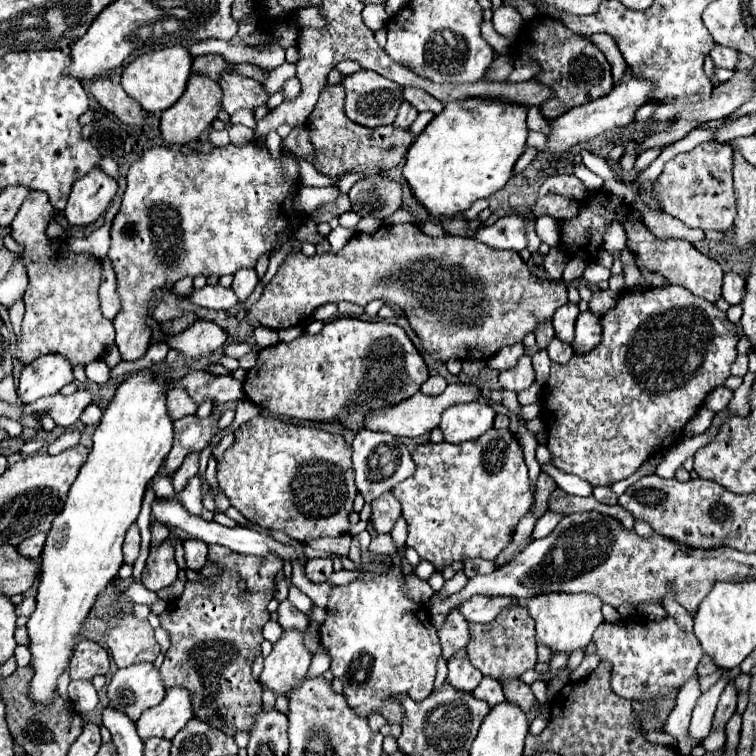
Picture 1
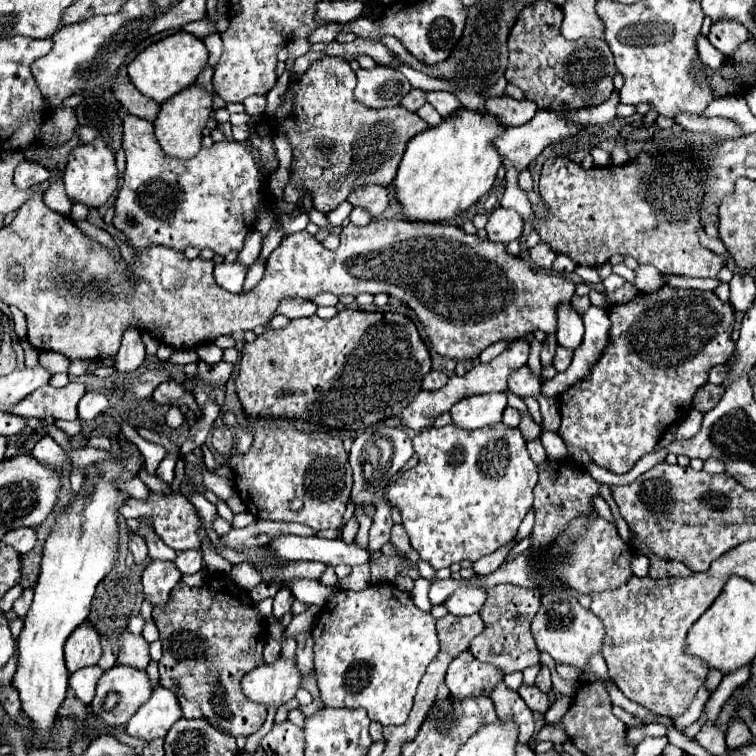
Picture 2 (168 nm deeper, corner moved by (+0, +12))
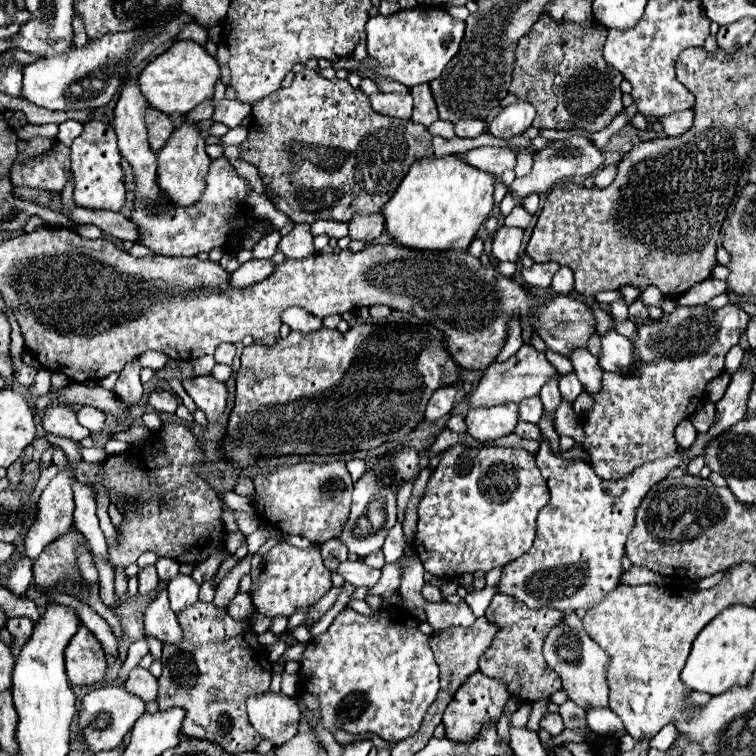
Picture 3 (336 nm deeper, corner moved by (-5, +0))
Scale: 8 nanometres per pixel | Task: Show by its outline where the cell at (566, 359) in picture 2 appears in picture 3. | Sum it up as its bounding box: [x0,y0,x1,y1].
[559,372,583,402]

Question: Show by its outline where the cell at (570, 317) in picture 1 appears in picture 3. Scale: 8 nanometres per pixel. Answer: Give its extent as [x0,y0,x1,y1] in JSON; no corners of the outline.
[571,348,603,396]

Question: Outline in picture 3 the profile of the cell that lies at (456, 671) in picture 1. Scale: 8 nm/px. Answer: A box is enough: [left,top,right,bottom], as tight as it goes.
[443,672,509,742]

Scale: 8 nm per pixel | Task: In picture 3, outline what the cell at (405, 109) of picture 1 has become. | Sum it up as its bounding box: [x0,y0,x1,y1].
[411,84,439,126]

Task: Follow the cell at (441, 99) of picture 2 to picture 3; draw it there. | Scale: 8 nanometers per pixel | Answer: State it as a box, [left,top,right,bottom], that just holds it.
[455,120,487,138]

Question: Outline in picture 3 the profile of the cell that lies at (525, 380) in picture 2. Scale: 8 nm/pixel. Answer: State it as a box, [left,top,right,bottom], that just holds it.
[519,396,543,424]

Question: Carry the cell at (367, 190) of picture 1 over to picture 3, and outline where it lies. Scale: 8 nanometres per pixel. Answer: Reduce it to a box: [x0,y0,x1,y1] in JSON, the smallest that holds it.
[349,216,385,244]

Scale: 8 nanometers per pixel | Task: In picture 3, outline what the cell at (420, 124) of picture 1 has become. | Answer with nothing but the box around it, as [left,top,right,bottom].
[429,120,455,138]

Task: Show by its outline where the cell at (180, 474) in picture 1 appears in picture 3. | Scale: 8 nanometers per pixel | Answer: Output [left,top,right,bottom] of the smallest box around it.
[185,378,227,422]

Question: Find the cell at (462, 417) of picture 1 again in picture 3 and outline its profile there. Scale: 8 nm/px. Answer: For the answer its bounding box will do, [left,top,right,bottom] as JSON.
[465,404,519,442]

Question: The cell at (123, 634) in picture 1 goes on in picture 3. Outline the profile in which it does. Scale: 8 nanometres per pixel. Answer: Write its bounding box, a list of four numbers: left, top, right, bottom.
[125,666,157,702]

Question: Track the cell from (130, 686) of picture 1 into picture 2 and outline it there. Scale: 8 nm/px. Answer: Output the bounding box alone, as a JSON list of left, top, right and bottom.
[92,664,154,726]

